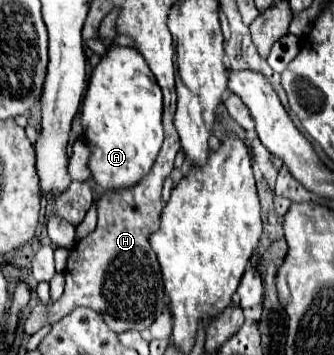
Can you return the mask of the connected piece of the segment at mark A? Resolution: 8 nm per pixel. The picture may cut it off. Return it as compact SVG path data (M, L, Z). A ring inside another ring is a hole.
M109 46L109 52L101 58L101 62L95 66L95 70L89 78L87 94L85 94L83 106L81 106L83 138L85 138L87 146L91 148L89 170L99 188L127 190L127 188L137 186L151 172L151 164L155 164L157 154L163 144L161 114L163 114L163 94L161 94L161 88L159 88L153 72L149 70L145 58L135 48Z

